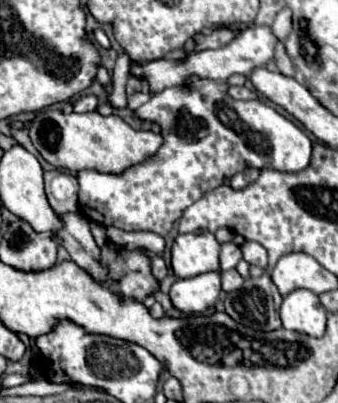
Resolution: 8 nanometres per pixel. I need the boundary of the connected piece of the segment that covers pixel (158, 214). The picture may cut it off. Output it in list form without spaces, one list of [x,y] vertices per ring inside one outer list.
[[[191,80],[191,88],[165,88],[163,92],[151,94],[149,102],[145,102],[141,108],[137,108],[135,114],[137,114],[137,118],[155,122],[155,124],[161,128],[159,134],[161,134],[161,138],[163,138],[163,144],[159,146],[159,150],[157,150],[155,154],[151,154],[145,162],[133,164],[131,168],[127,168],[127,170],[123,170],[123,172],[119,172],[119,174],[103,174],[103,172],[97,172],[97,170],[87,170],[87,168],[85,168],[85,170],[79,170],[79,172],[75,174],[75,178],[77,178],[77,182],[79,182],[79,194],[77,194],[79,200],[77,200],[77,204],[79,204],[81,214],[83,214],[87,220],[97,222],[97,224],[101,224],[101,226],[105,226],[105,228],[107,228],[107,226],[119,226],[119,228],[125,228],[125,230],[149,230],[149,232],[155,232],[155,234],[165,236],[165,234],[171,230],[173,222],[179,220],[179,218],[183,216],[183,212],[185,212],[195,200],[199,200],[205,192],[209,192],[209,190],[221,186],[223,180],[229,180],[231,176],[235,176],[237,172],[241,172],[243,166],[259,168],[259,170],[261,170],[261,168],[271,168],[271,170],[279,170],[279,172],[299,172],[299,170],[307,168],[307,166],[309,166],[309,160],[311,160],[311,138],[309,138],[303,130],[299,130],[291,120],[283,118],[279,112],[275,112],[275,110],[273,110],[271,106],[267,106],[267,104],[261,104],[261,102],[257,102],[257,100],[247,100],[247,102],[243,102],[243,100],[231,98],[231,96],[229,96],[229,84],[227,84],[227,82],[219,84],[217,80]]]

